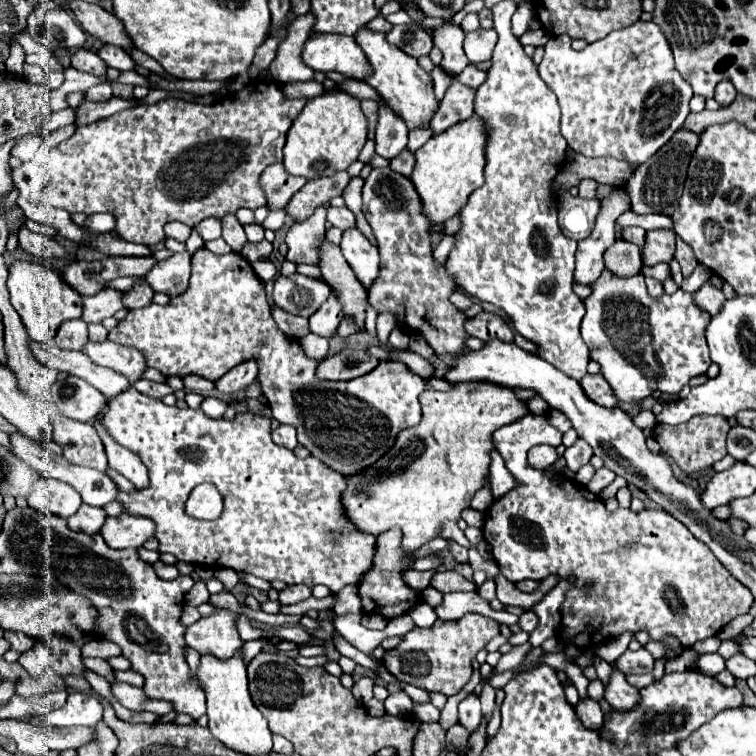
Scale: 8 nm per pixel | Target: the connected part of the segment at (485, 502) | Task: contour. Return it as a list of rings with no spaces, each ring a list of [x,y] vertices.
[[[490,476],[484,480],[484,486],[474,494],[474,498],[472,498],[472,508],[476,508],[476,510],[480,510],[480,512],[484,512],[484,510],[488,510],[488,506],[492,504],[492,500],[494,500],[494,496],[492,496],[492,488],[490,488]]]

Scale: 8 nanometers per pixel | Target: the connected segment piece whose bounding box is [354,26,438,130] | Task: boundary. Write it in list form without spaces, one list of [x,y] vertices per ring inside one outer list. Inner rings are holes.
[[[360,26],[360,32],[354,34],[354,40],[360,44],[362,52],[368,58],[368,64],[372,66],[372,74],[366,78],[366,84],[370,84],[386,100],[386,104],[404,118],[410,130],[418,126],[428,126],[432,114],[438,108],[430,74],[418,66],[416,58],[404,54],[398,46],[392,46],[386,40],[386,34],[382,32],[374,32],[368,26]]]

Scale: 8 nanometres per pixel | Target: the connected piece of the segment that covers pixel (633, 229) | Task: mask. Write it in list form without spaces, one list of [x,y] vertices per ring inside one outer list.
[[[630,226],[630,228],[622,228],[622,238],[628,240],[628,242],[634,242],[636,246],[644,246],[644,236],[646,236],[646,230],[640,228],[640,226]]]

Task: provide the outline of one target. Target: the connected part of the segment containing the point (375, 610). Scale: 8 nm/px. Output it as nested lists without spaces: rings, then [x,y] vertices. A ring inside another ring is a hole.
[[[392,528],[376,540],[376,556],[372,568],[364,574],[360,580],[360,598],[362,598],[362,610],[364,614],[380,614],[384,618],[396,618],[406,614],[412,606],[420,602],[420,596],[414,594],[400,578],[402,570],[408,570],[412,566],[410,560],[404,560],[406,552],[400,550],[400,530]]]

